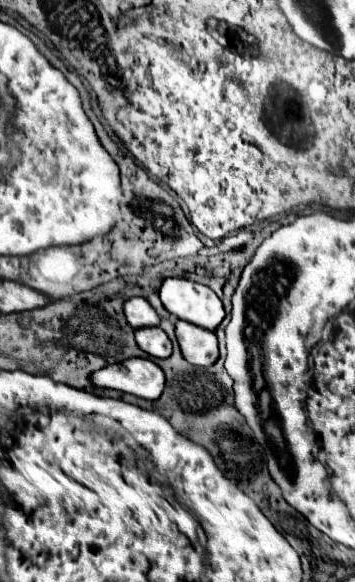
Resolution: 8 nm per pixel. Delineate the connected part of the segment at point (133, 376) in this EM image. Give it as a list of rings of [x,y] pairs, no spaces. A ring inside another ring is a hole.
[[[129,358],[101,368],[91,382],[101,388],[113,388],[145,400],[157,400],[165,388],[165,374],[149,358]]]

